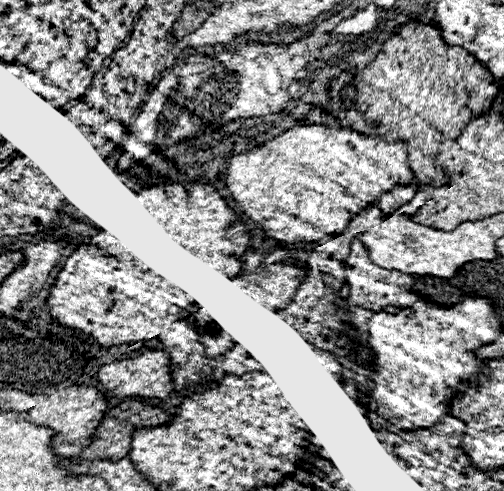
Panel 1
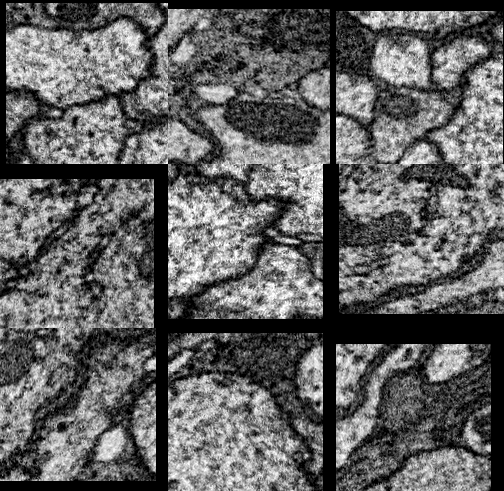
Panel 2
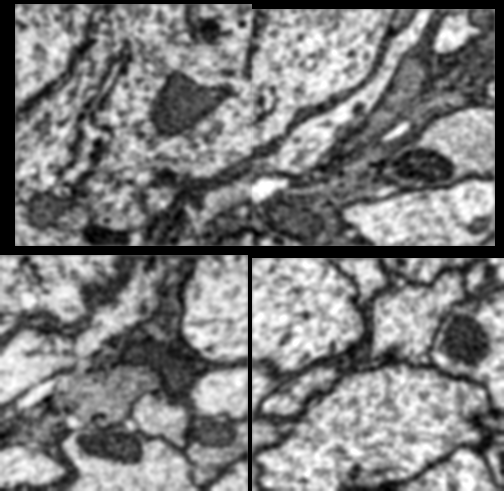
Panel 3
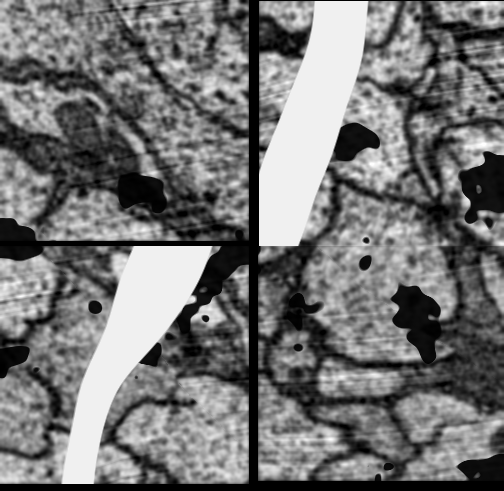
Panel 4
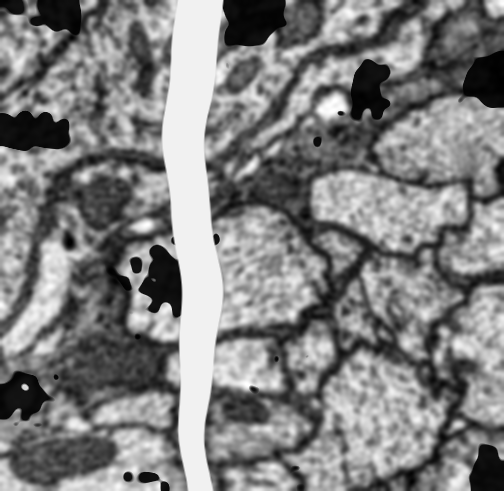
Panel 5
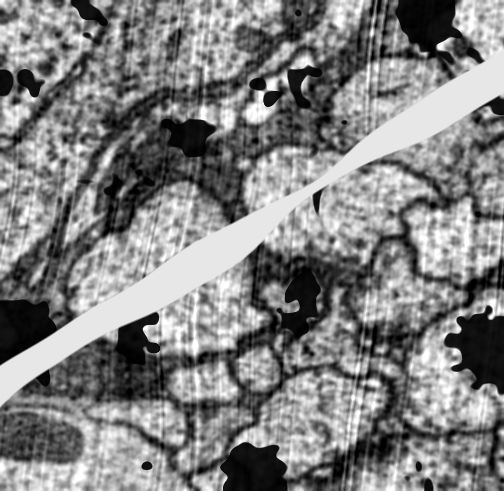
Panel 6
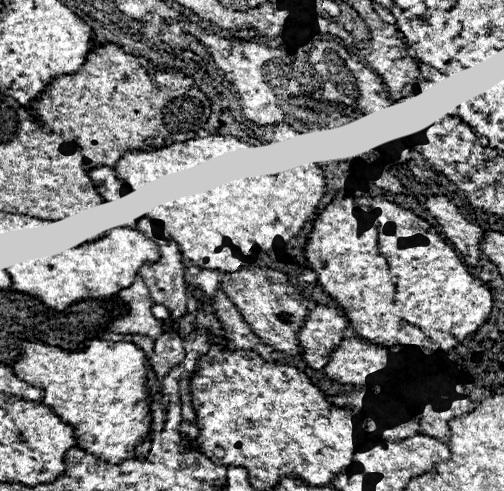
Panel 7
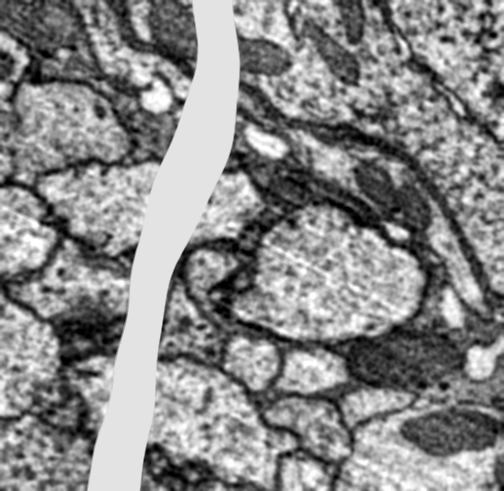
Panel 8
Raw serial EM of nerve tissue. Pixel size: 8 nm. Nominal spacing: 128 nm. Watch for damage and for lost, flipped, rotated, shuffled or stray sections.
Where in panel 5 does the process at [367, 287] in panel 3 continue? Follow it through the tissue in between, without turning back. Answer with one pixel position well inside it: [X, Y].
[342, 250]

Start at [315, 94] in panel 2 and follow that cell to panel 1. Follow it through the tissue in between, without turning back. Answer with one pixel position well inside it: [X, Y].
[76, 414]

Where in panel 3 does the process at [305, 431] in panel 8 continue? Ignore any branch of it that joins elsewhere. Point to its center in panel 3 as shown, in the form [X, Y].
[212, 444]

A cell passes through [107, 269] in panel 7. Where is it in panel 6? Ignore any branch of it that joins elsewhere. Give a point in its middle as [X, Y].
[456, 245]

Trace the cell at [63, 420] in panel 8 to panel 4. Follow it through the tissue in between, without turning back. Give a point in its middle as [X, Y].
[461, 95]

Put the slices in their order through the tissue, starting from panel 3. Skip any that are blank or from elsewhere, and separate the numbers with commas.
3, 2, 5, 8, 6, 4, 1, 7

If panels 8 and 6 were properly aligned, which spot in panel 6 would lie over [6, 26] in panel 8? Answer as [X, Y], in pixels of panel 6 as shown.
[464, 8]

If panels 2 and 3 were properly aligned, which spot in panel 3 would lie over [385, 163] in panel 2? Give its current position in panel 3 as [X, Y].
[188, 483]

